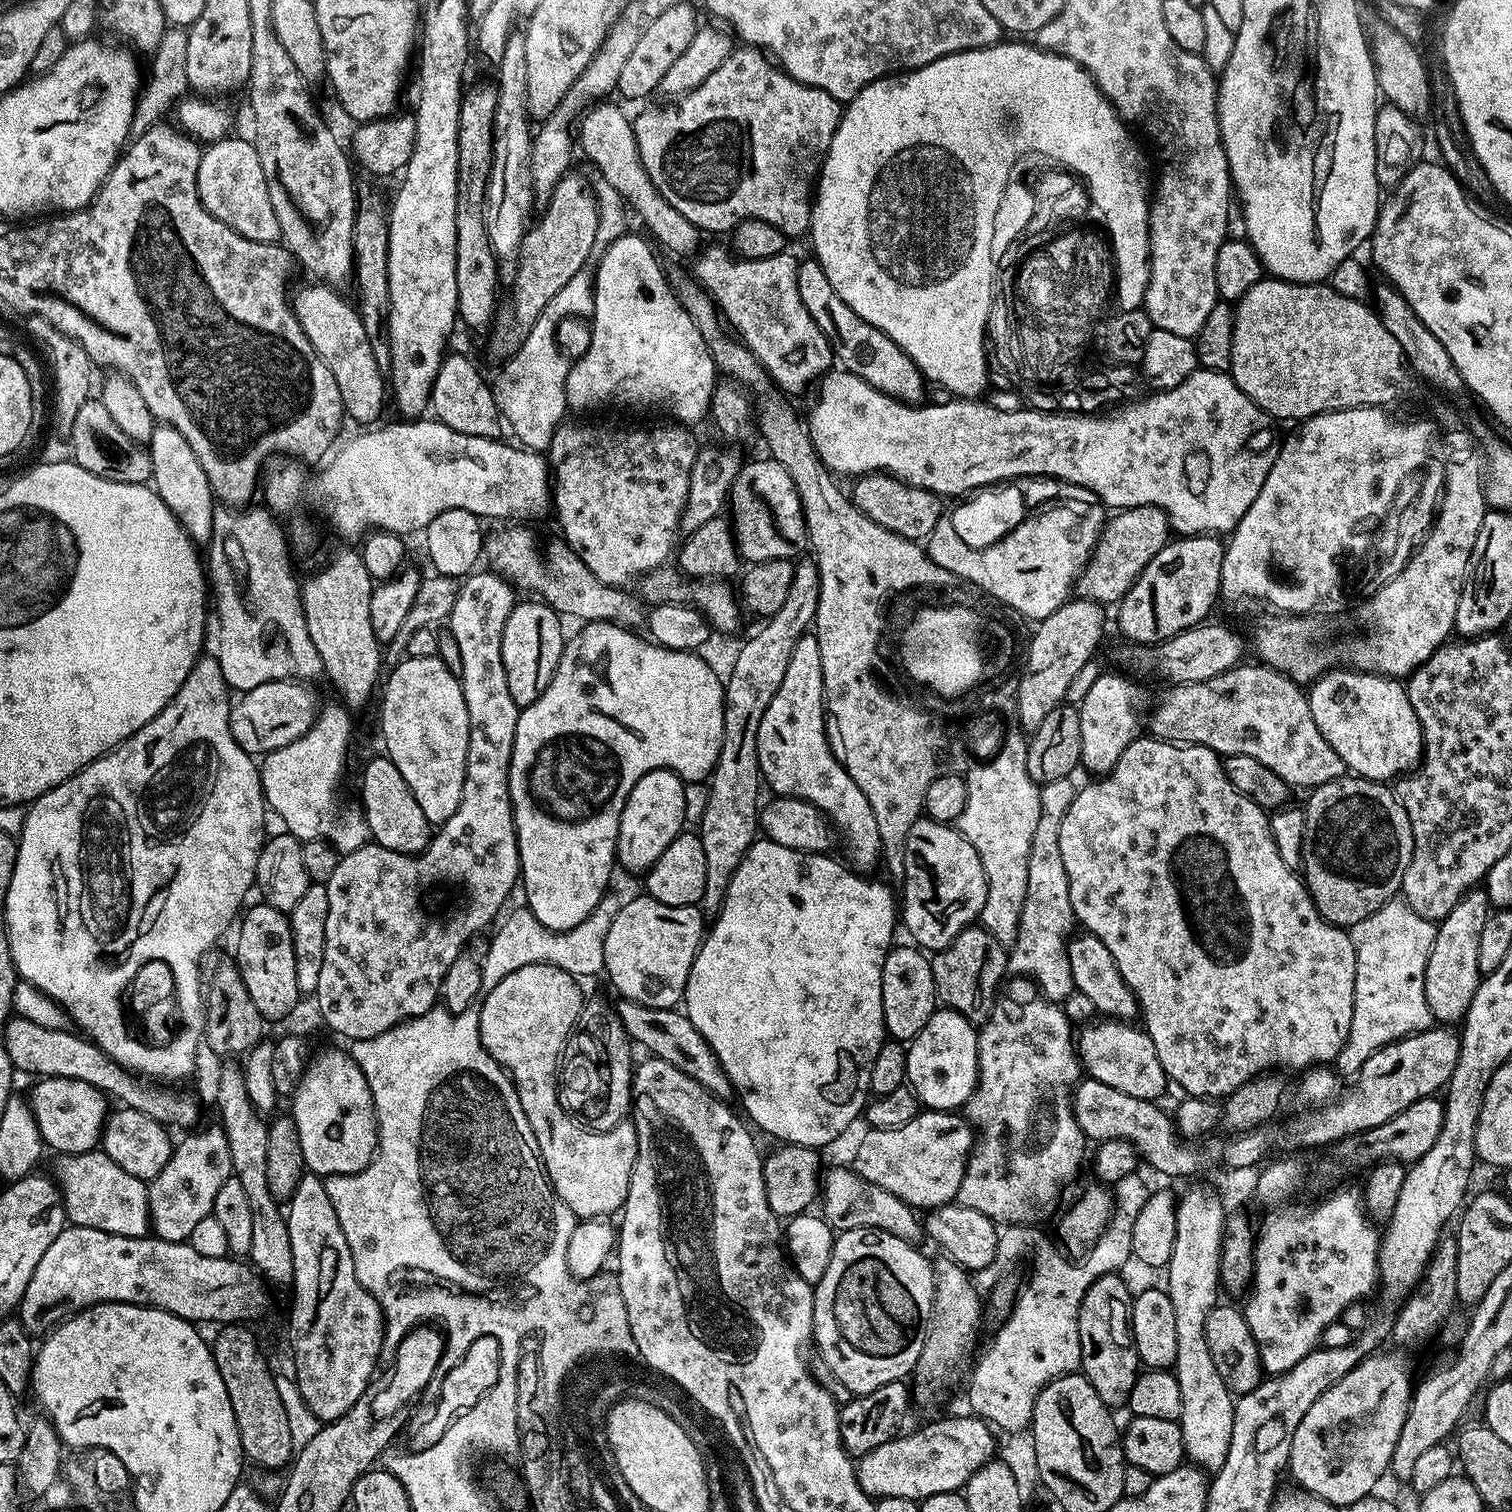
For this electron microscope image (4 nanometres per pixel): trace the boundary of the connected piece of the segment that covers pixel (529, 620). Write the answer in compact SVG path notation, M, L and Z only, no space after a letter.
M540 598L528 599L532 600L521 599L513 604L502 630L502 666L506 670L506 682L510 694L514 698L514 702L521 706L537 703L542 694L542 682L547 681L555 673L557 665L560 664L560 655L564 652L566 639L566 631L564 632L563 626L560 625L561 614Z

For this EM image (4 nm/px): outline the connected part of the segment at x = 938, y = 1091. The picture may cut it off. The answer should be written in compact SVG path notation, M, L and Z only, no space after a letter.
M937 1007L920 1033L907 1045L907 1083L925 1109L951 1112L963 1109L978 1079L977 1029L952 1008Z

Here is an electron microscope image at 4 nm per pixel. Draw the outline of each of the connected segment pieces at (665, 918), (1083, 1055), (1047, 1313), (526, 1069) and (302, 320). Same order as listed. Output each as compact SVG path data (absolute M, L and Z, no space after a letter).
M647 894L634 897L629 904L621 903L616 916L610 922L609 930L606 931L603 967L609 982L620 991L619 995L642 1006L676 1008L681 1003L690 966L700 948L700 941L706 935L706 920L704 924L703 918L705 919L699 907L690 904L666 906Z
M1110 1018L1086 1027L1077 1035L1076 1045L1085 1073L1096 1081L1121 1090L1130 1097L1157 1101L1168 1087L1168 1079L1158 1061L1154 1042L1147 1032L1127 1021L1114 1021Z
M1135 1172L1124 1175L1113 1185L1114 1207L1111 1219L1103 1234L1091 1245L1090 1256L1080 1264L1066 1262L1057 1252L1055 1246L1046 1238L1039 1228L1031 1225L1019 1225L1012 1223L995 1224L995 1234L999 1242L999 1250L994 1262L988 1267L973 1275L973 1283L977 1289L991 1291L1002 1279L1002 1274L1011 1266L1012 1260L1022 1253L1025 1244L1035 1244L1034 1260L1030 1270L1030 1276L1021 1292L1015 1295L1013 1305L1009 1309L1002 1326L993 1336L984 1352L981 1354L970 1378L968 1386L968 1400L972 1404L980 1404L979 1415L989 1420L991 1425L1007 1435L1023 1435L1031 1425L1033 1408L1036 1405L1038 1394L1042 1388L1058 1376L1077 1371L1081 1358L1081 1338L1078 1334L1078 1318L1080 1317L1080 1302L1085 1296L1086 1290L1100 1276L1115 1273L1124 1264L1132 1253L1133 1228L1137 1215L1142 1206L1146 1204L1146 1198L1151 1192L1150 1186L1144 1182L1141 1173Z
M530 964L514 970L506 978L502 978L493 989L488 990L483 997L483 1000L485 999L484 1005L482 1005L482 1000L478 1008L480 1014L480 1037L482 1038L484 1049L500 1063L501 1068L512 1078L512 1084L516 1087L516 1093L518 1094L518 1102L522 1102L522 1114L526 1114L526 1118L530 1122L530 1130L534 1130L534 1138L538 1142L538 1150L540 1151L540 1162L544 1165L544 1172L548 1176L549 1184L552 1185L552 1191L578 1218L608 1218L613 1215L611 1212L619 1213L624 1207L624 1199L628 1193L630 1178L632 1177L632 1167L636 1161L638 1138L636 1137L636 1126L631 1122L615 1124L608 1132L593 1132L587 1127L581 1126L573 1117L569 1116L564 1110L564 1105L560 1102L558 1095L558 1065L561 1061L559 1062L559 1060L560 1056L562 1060L562 1053L565 1051L572 1028L576 1025L576 1019L580 1013L580 1005L582 1003L580 988L576 984L579 984L577 977L566 970L559 969L558 966L550 964Z
M319 282L308 283L312 284L306 285L297 296L295 293L291 297L292 311L296 313L296 317L306 334L306 338L310 338L310 342L314 346L314 350L318 350L322 362L326 362L330 374L334 374L334 382L338 382L338 394L342 394L342 406L344 407L347 419L349 421L357 420L360 426L371 425L373 422L379 421L376 419L384 412L386 376L385 373L384 376L380 373L381 361L376 357L374 350L370 346L370 338L366 334L364 320L361 318L359 311L351 303L348 305L344 301L345 297L337 292L336 289L329 288L327 284Z

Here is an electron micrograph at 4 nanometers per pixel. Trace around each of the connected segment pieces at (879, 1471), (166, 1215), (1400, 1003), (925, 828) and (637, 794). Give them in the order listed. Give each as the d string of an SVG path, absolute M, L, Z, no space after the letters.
M979 1415L948 1416L909 1436L897 1435L855 1461L856 1480L873 1498L906 1498L917 1502L934 1494L960 1492L968 1479L998 1452L993 1429Z
M223 1127L204 1128L201 1132L192 1130L187 1133L184 1141L177 1143L172 1149L172 1157L166 1162L166 1166L148 1184L148 1218L151 1231L157 1240L166 1242L185 1243L194 1234L194 1226L202 1222L202 1218L212 1215L214 1198L218 1198L218 1190L222 1190L222 1182L226 1182L234 1175L232 1159L230 1158L230 1146Z
M1400 898L1389 900L1377 912L1370 914L1362 922L1352 925L1350 935L1356 955L1352 1025L1348 1040L1334 1061L1335 1071L1341 1077L1348 1075L1351 1077L1359 1072L1366 1058L1370 1058L1387 1044L1393 1044L1395 1040L1401 1040L1403 1036L1411 1036L1413 1032L1425 1032L1433 1027L1432 1011L1426 1002L1424 975L1430 950L1436 941L1436 930L1437 925L1433 921L1414 914L1414 910L1410 910L1410 906Z
M919 818L910 826L904 840L902 883L902 924L924 950L949 948L961 925L971 925L986 906L986 874L978 850L955 827L939 820Z
M656 768L652 772L643 773L636 783L627 789L628 797L624 800L624 808L622 800L622 807L618 812L620 821L616 827L616 858L619 867L622 866L629 868L632 872L644 874L654 866L654 862L658 862L658 858L662 858L666 846L670 846L670 842L674 842L674 838L680 835L686 824L685 785L685 781L681 780L675 772L668 768Z

